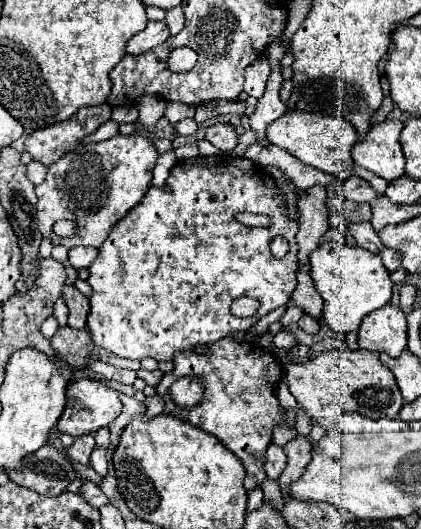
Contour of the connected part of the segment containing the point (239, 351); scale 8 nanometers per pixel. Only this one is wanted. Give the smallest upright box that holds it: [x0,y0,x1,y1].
[156,339,282,489]

